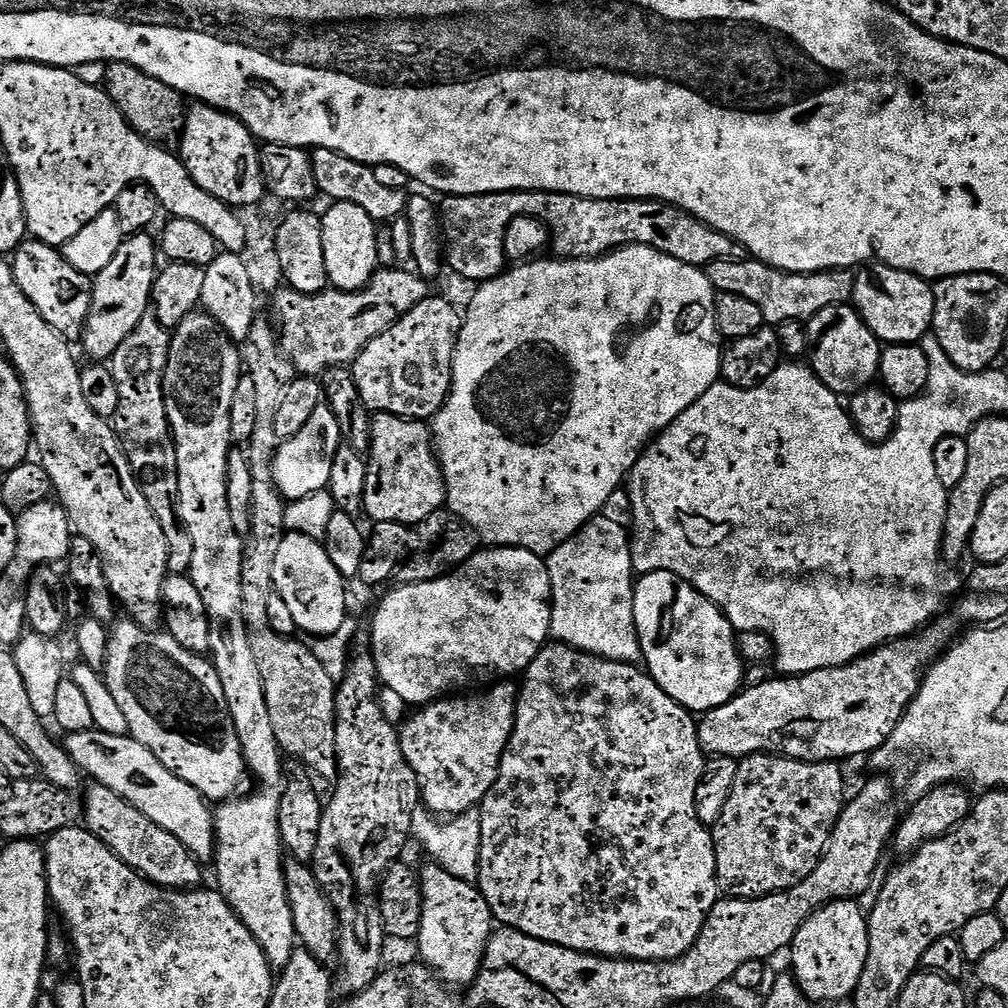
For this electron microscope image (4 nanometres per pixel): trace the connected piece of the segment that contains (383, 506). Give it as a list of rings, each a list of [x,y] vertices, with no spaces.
[[[375,413],[371,417],[371,440],[366,459],[368,473],[363,515],[369,516],[369,521],[415,526],[445,507],[448,488],[436,457],[432,429],[425,421]]]

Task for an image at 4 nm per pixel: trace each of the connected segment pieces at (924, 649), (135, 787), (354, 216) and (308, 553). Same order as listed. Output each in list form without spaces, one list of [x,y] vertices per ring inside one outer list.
[[[941,614],[931,622],[924,625],[918,634],[904,637],[903,640],[894,640],[883,644],[882,647],[876,648],[873,652],[869,652],[866,656],[860,656],[856,660],[852,660],[848,664],[843,664],[837,668],[823,668],[822,670],[814,670],[813,672],[805,672],[802,676],[784,676],[783,678],[773,678],[762,682],[762,686],[757,688],[744,688],[733,700],[726,702],[722,706],[718,706],[714,710],[703,713],[698,720],[698,738],[700,744],[704,748],[705,753],[709,757],[730,756],[733,758],[743,758],[745,756],[759,756],[761,754],[775,754],[777,756],[786,756],[790,760],[818,760],[821,762],[844,762],[847,756],[864,756],[876,752],[879,748],[883,748],[888,743],[890,737],[894,734],[894,730],[898,726],[898,722],[906,714],[906,710],[912,705],[913,698],[918,694],[920,682],[924,678],[924,673],[931,668],[945,652],[948,651],[950,645],[957,639],[956,620],[947,614]]]
[[[70,732],[66,736],[66,749],[70,758],[85,777],[95,783],[114,790],[126,802],[130,802],[150,822],[162,826],[162,830],[170,830],[186,850],[196,857],[197,861],[211,861],[216,851],[216,822],[209,801],[201,796],[194,786],[182,782],[146,746],[142,746],[131,736],[115,736],[105,732]]]
[[[335,202],[331,207],[332,209],[322,216],[322,247],[326,254],[328,282],[333,289],[341,292],[359,292],[372,281],[373,274],[378,271],[378,251],[375,245],[378,224],[370,218],[370,214],[366,214],[366,210],[354,206],[354,202]]]
[[[297,532],[284,535],[282,546],[278,546],[278,554],[274,557],[275,595],[286,602],[301,633],[309,632],[312,638],[333,636],[345,624],[349,617],[344,584],[345,577],[334,570],[334,562],[330,562],[330,554],[326,554],[321,541],[306,538]]]

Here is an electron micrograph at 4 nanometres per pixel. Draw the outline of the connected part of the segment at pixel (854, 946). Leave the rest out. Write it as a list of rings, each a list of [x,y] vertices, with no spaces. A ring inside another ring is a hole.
[[[835,900],[822,906],[800,927],[798,934],[792,939],[790,955],[791,975],[796,977],[796,983],[800,985],[806,999],[817,1005],[832,1004],[835,1000],[846,999],[847,996],[849,999],[862,978],[868,957],[868,917],[865,909],[856,900]]]

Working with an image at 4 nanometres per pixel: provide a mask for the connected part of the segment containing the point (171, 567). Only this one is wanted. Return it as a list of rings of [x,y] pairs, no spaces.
[[[149,311],[134,326],[134,334],[114,350],[110,367],[114,382],[118,382],[118,410],[114,417],[114,431],[120,449],[135,473],[143,497],[162,526],[167,542],[167,568],[171,575],[185,575],[192,567],[193,539],[180,521],[180,493],[178,491],[178,454],[172,441],[172,431],[166,418],[164,401],[164,371],[170,352],[172,333],[158,322],[155,312]]]

